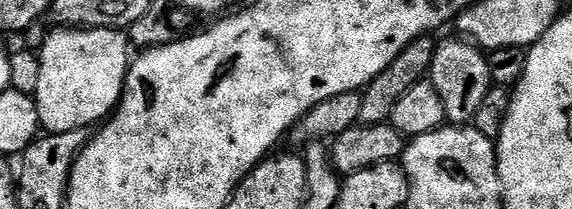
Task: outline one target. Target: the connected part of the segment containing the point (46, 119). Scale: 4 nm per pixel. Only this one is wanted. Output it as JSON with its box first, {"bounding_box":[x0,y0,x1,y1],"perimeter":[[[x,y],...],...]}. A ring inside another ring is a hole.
{"bounding_box":[34,28,130,134],"perimeter":[[[120,28],[56,29],[60,30],[38,50],[40,71],[34,95],[38,120],[49,134],[88,130],[107,119],[120,104],[130,65],[130,38]]]}

